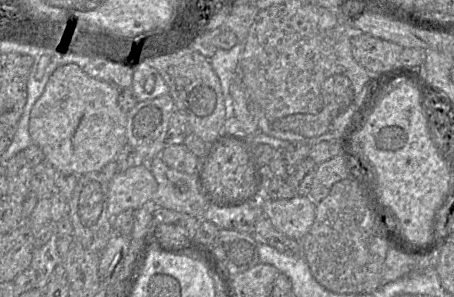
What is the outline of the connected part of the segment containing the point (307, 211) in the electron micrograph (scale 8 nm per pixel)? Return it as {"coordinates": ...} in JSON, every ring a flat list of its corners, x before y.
{"coordinates":[[295,195,290,199,262,196,259,200,273,227,289,238,301,240,313,224,316,203,309,196]]}

